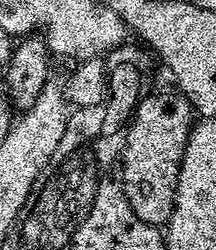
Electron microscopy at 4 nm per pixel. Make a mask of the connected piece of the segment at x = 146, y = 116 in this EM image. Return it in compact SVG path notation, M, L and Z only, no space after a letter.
M160 91L157 95L145 94L128 125L124 153L120 161L120 179L124 183L126 201L130 201L130 209L142 217L151 227L163 228L172 215L176 200L176 186L178 173L182 165L182 157L186 153L186 141L190 137L194 126L194 112L192 105L185 95L172 91Z

